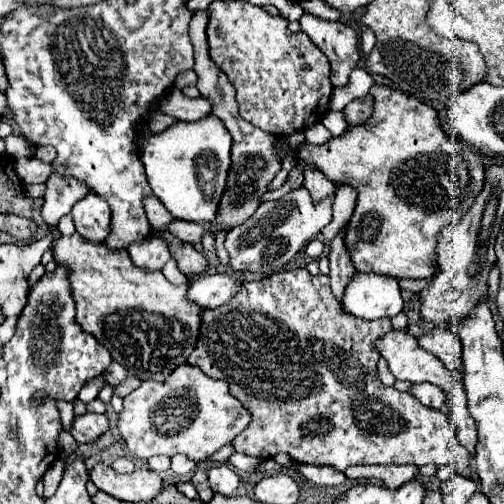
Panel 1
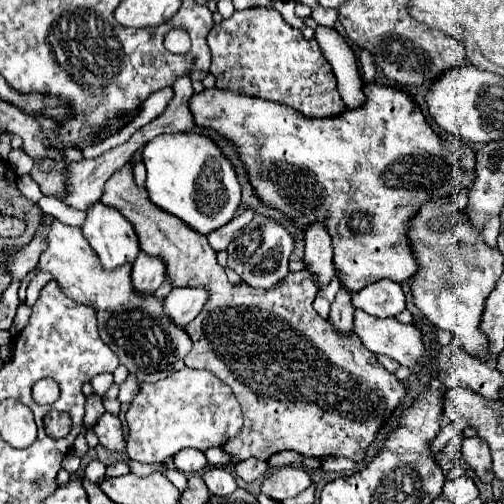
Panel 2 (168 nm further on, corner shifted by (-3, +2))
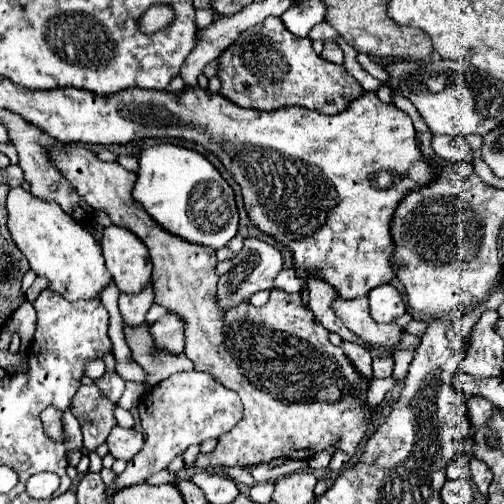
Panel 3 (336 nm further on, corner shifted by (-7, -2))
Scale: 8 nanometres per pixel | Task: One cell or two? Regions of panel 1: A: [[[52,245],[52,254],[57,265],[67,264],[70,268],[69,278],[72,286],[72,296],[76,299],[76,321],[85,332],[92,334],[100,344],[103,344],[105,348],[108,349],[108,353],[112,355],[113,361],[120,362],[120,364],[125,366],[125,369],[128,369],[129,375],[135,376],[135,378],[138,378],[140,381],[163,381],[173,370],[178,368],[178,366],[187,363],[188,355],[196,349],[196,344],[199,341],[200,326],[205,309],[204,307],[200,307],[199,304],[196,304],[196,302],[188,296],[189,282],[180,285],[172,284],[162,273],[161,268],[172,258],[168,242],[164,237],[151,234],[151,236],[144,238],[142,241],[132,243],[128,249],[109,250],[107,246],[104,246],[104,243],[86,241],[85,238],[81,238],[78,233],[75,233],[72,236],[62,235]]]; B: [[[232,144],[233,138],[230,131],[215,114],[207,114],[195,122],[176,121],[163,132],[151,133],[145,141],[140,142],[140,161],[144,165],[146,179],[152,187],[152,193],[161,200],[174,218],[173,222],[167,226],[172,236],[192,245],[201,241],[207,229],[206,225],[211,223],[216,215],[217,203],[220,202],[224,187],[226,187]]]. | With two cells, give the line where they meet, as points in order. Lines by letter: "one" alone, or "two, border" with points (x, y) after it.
A: two, border (127, 249), (131, 259), (137, 265), (148, 269), (161, 269)
B: two, border (174, 219), (184, 219), (206, 224)

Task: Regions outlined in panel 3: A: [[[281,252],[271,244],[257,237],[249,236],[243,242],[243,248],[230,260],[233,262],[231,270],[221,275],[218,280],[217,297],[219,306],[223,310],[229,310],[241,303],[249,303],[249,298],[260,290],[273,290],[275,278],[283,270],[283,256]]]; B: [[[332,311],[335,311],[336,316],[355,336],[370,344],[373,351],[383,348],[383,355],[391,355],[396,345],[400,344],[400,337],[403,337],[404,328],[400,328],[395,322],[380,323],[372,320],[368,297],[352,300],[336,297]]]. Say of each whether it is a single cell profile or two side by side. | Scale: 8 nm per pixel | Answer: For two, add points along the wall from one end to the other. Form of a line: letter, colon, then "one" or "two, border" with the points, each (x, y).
A: one
B: one

